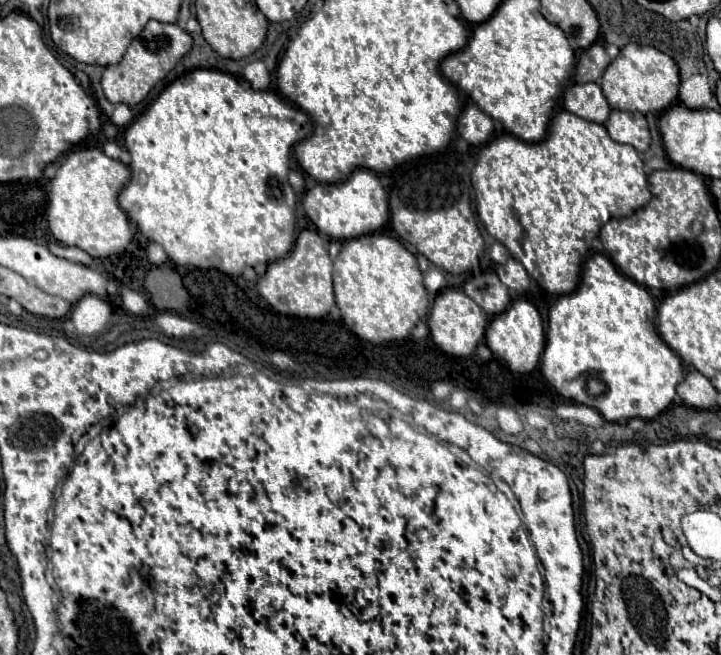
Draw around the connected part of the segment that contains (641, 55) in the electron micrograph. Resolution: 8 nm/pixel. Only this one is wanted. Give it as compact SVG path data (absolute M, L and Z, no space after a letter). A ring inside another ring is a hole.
M636 43L624 45L602 77L602 91L610 107L620 111L660 113L676 101L678 85L680 85L680 75L678 75L676 61L654 47L636 45Z

